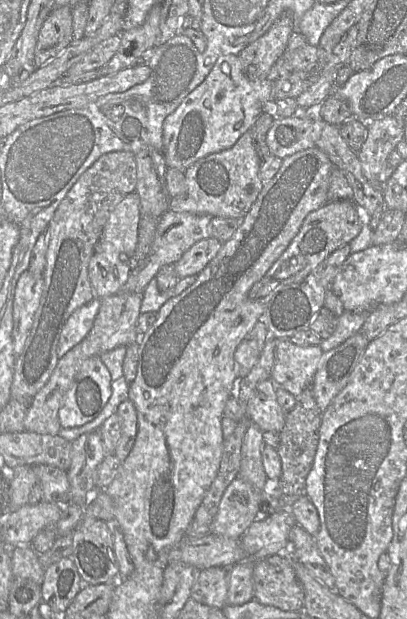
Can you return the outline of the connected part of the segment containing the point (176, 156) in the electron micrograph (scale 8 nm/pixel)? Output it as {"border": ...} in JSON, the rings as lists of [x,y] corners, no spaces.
{"border":[[[238,55],[220,56],[205,80],[164,120],[163,155],[167,167],[185,171],[199,159],[231,148],[251,129],[263,112],[263,105],[271,100],[270,78],[251,80],[244,74]]]}

